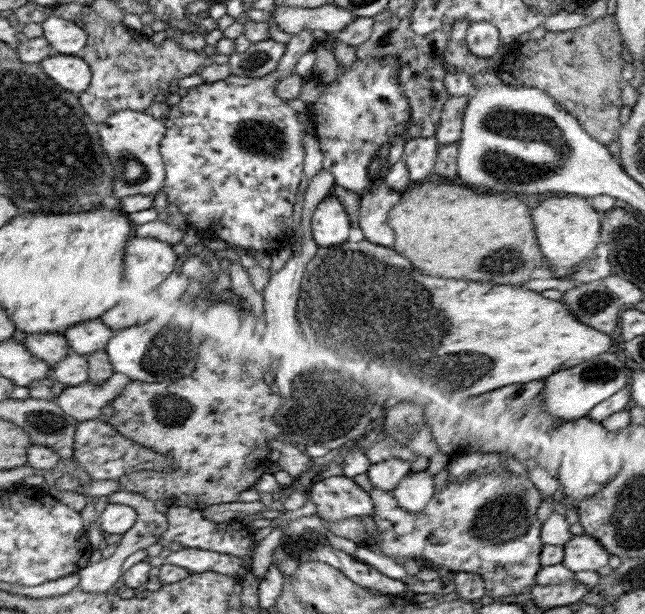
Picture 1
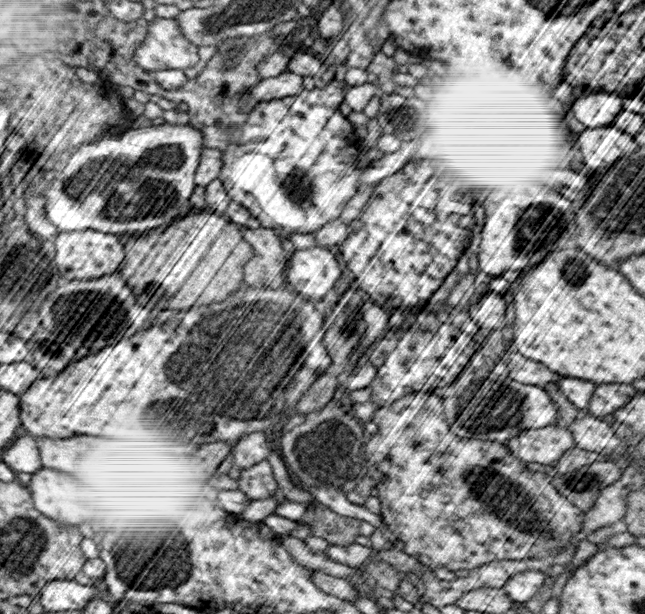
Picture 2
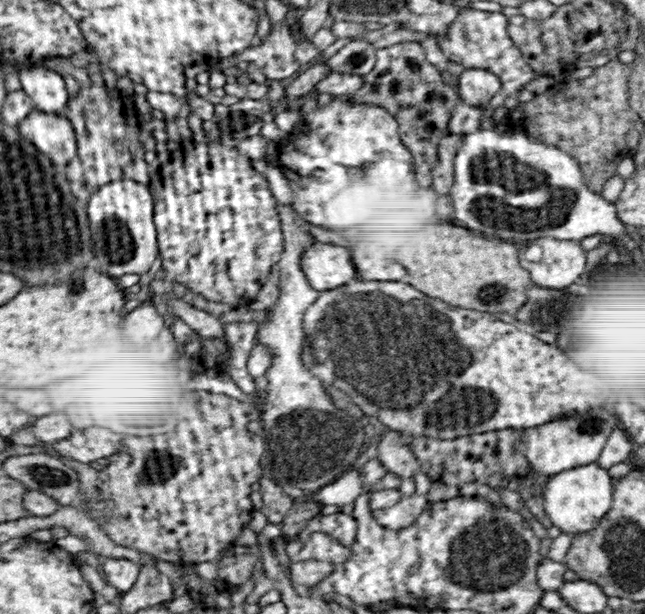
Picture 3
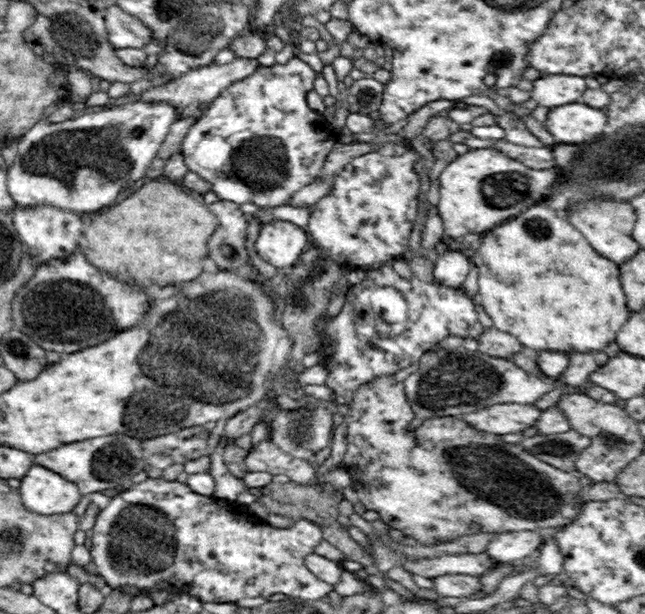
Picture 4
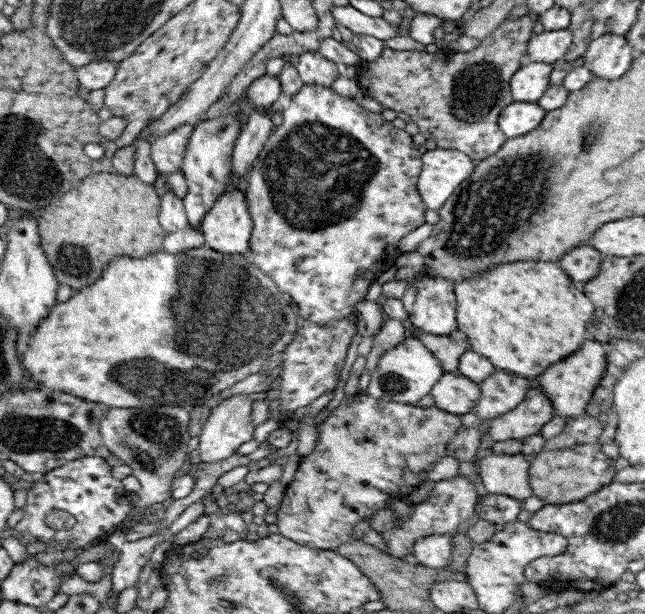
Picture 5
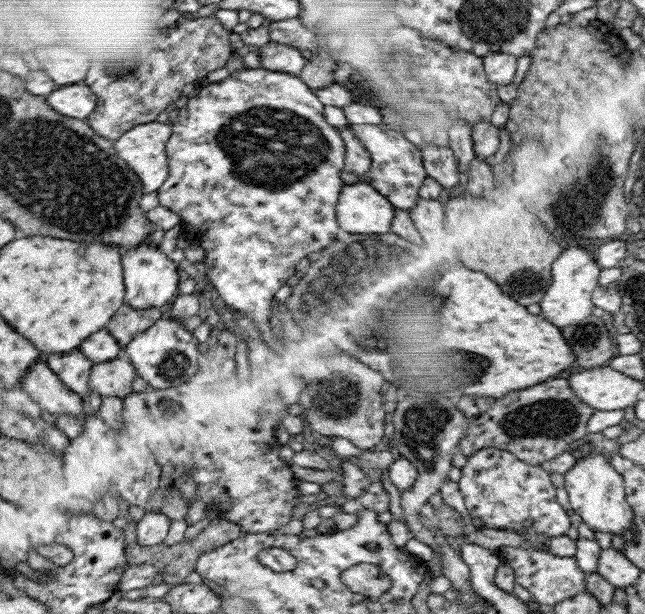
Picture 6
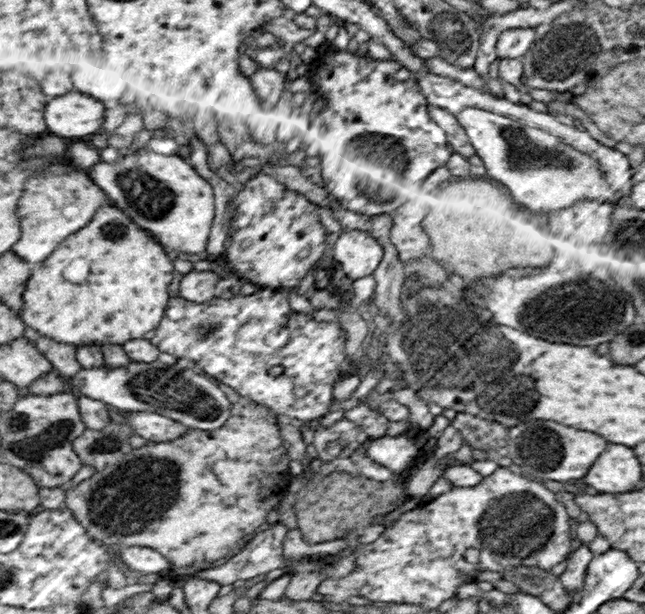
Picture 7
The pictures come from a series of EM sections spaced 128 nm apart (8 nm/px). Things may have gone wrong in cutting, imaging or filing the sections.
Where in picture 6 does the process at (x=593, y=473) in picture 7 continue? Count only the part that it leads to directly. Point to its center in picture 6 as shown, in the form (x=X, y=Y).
(x=596, y=494)

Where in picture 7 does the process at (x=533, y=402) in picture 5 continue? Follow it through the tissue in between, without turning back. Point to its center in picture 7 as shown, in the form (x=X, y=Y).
(x=19, y=361)

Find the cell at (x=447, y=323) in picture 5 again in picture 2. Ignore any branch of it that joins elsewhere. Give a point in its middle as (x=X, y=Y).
(x=488, y=314)

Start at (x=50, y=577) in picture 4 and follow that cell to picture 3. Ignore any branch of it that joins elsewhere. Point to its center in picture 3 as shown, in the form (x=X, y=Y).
(x=586, y=597)

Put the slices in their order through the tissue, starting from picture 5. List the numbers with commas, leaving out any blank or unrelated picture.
5, 6, 1, 3, 2, 4, 7

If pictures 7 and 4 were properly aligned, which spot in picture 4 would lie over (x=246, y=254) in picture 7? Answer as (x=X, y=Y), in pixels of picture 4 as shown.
(x=404, y=226)

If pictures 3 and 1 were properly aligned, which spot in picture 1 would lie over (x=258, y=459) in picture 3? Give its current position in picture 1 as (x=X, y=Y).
(x=271, y=413)

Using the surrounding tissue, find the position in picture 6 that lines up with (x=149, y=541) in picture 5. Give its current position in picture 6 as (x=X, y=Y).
(x=442, y=544)

